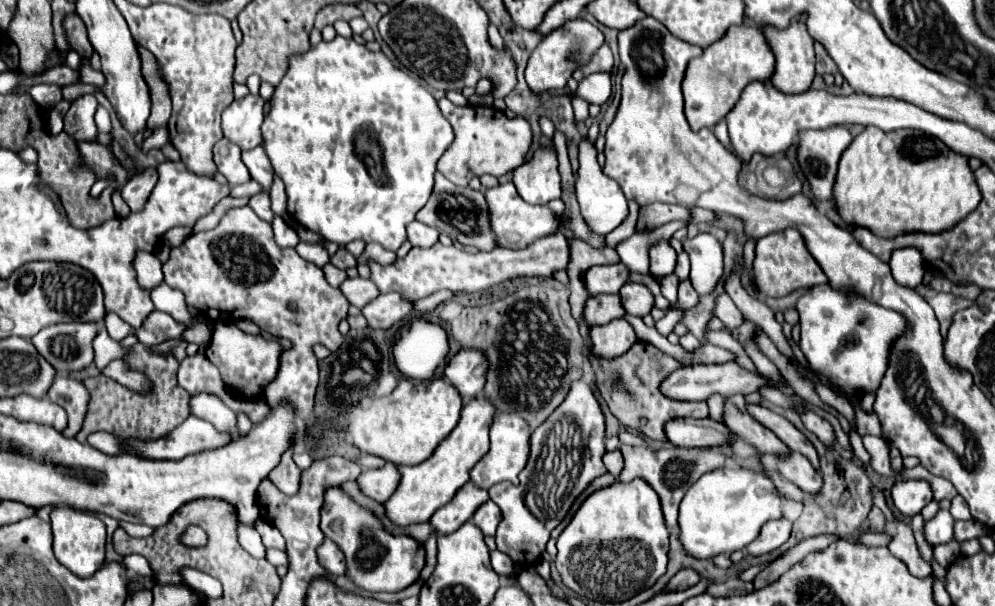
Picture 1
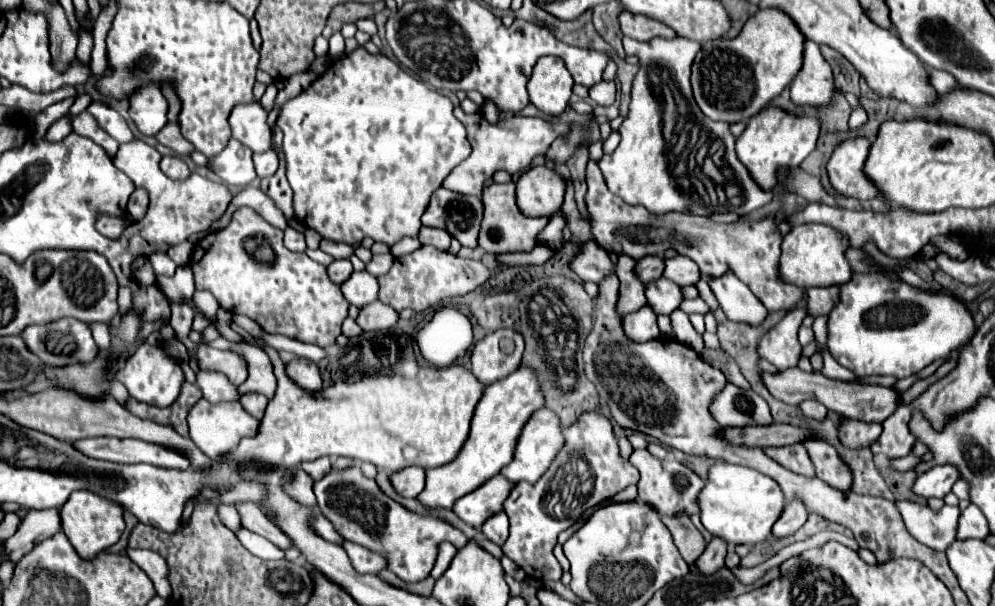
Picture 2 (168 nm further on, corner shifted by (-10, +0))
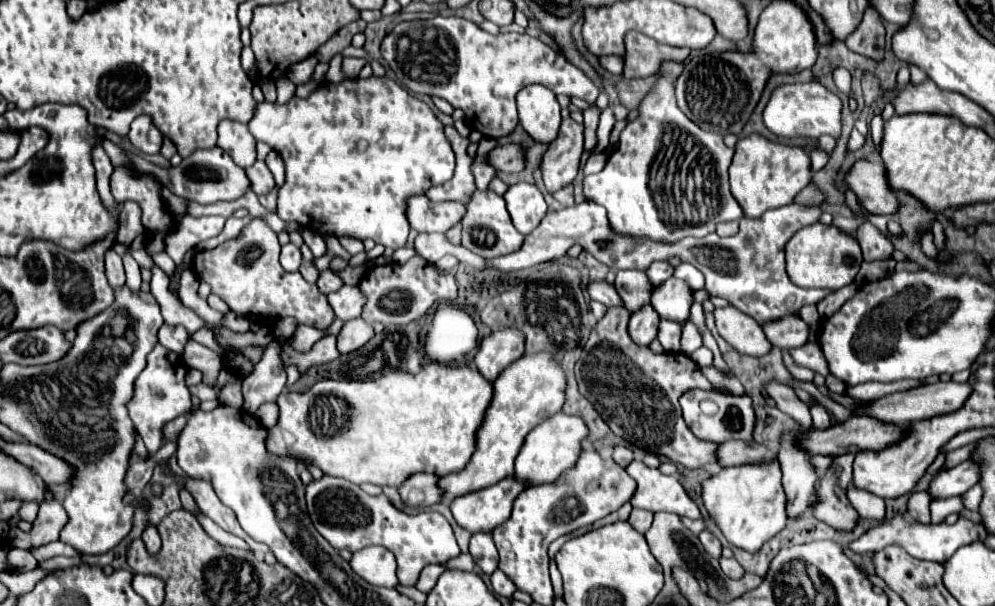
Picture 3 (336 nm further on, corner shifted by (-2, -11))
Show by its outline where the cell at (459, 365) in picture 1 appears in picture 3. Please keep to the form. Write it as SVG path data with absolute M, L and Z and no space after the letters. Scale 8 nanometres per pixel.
M500 329L484 337L474 365L486 381L494 381L508 365L524 355L524 339L518 329Z

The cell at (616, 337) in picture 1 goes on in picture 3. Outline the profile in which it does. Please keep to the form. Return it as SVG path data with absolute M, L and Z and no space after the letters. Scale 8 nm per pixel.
M646 305L642 307L640 311L636 311L632 317L630 317L630 323L628 323L628 333L632 337L632 341L636 345L642 345L642 347L648 347L654 337L656 337L656 331L658 331L658 313Z

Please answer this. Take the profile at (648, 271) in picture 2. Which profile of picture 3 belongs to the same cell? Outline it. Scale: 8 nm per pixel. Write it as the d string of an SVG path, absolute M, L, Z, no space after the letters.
M656 261L656 263L652 263L652 265L646 269L648 279L650 279L650 283L652 283L654 287L662 285L668 277L672 277L672 271L674 271L674 269L672 269L666 261Z

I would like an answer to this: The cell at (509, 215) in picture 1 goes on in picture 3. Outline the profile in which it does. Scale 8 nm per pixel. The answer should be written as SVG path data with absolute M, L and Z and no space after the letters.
M476 191L470 203L466 205L466 215L462 219L462 245L482 255L484 259L494 259L518 251L522 243L524 243L524 235L518 233L510 223L510 215L506 211L504 199L494 191Z

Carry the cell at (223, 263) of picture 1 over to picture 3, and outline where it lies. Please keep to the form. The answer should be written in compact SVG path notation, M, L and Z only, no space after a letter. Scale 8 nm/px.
M252 219L236 239L230 239L210 251L198 251L192 259L192 271L204 283L210 283L212 293L218 295L232 311L248 315L260 325L276 327L284 317L294 317L300 325L310 325L326 331L336 319L326 295L316 285L308 283L300 273L288 273L278 263L280 243L276 233L262 219Z

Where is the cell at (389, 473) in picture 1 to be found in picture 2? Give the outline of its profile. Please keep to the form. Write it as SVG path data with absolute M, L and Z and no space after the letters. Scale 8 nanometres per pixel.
M408 466L402 472L396 472L390 476L392 486L396 488L398 494L406 498L416 498L424 490L424 480L426 480L426 470L418 466Z

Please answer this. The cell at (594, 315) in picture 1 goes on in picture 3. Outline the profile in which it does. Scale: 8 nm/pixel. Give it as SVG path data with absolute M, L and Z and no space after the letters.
M618 271L614 285L618 295L622 297L624 307L630 313L640 311L646 303L650 303L652 285L646 279L644 271Z

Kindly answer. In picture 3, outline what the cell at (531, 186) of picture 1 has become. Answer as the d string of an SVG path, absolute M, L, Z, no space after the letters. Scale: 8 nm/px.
M516 183L508 187L508 191L504 193L504 201L508 205L514 227L522 235L528 235L542 221L548 209L544 195L534 183Z

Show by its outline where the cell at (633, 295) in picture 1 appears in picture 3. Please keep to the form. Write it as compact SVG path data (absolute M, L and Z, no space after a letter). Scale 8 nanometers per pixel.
M670 277L666 283L652 289L652 307L660 319L682 323L690 315L692 291L686 283Z

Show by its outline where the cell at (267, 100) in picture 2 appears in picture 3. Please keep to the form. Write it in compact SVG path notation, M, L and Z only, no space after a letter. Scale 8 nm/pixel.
M368 77L368 79L348 79L342 83L322 83L314 93L310 93L306 99L300 97L292 97L288 103L278 105L278 103L268 103L262 101L256 105L254 109L254 117L248 123L250 133L258 139L268 143L276 153L280 153L284 165L286 165L286 181L278 191L278 217L282 221L292 221L298 223L302 229L308 227L320 235L332 235L332 237L352 237L352 239L372 239L384 247L390 249L400 249L406 245L408 239L408 219L406 219L406 199L412 195L424 195L430 187L434 185L442 185L446 181L452 179L454 175L454 151L444 135L444 125L438 121L438 117L434 115L434 111L420 99L412 97L406 89L402 89L400 85L396 85L392 79L388 77Z

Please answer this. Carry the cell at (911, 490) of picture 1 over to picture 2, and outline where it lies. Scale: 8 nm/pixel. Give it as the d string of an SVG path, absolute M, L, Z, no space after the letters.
M932 466L928 472L918 476L918 480L914 482L914 492L920 498L944 498L952 490L956 480L960 480L960 472L956 466Z

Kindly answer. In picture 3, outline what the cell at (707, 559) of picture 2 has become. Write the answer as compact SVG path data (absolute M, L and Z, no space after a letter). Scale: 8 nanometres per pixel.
M702 531L700 533L700 541L702 541L702 545L704 545L704 549L706 549L706 553L710 557L714 557L714 559L720 559L722 557L722 545L720 545L720 541L712 533Z

